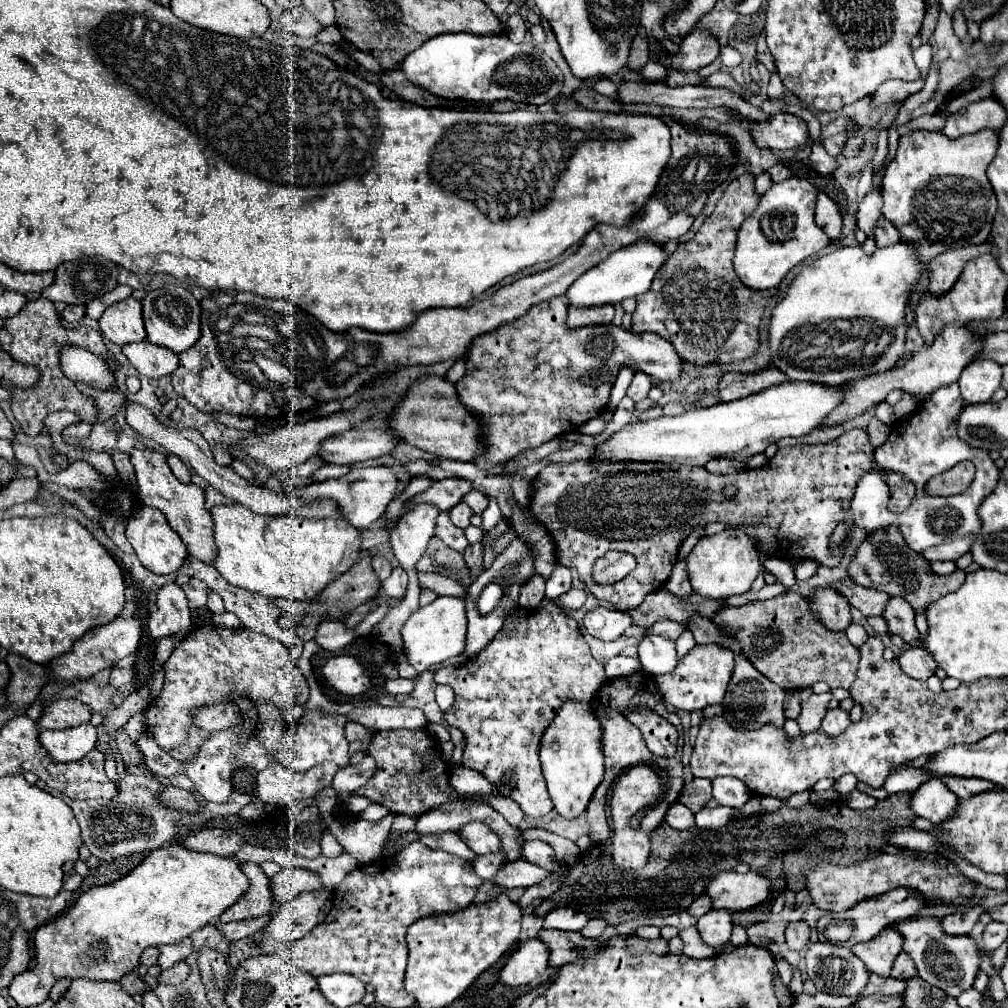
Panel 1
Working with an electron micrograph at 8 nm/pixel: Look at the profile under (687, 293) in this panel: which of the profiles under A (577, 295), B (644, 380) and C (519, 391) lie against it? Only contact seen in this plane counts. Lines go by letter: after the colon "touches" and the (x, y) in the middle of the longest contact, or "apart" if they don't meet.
A: touches (652, 279)
B: apart
C: touches (662, 338)

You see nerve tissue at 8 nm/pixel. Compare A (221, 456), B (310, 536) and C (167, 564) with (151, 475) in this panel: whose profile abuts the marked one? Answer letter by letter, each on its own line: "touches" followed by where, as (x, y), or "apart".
A: apart
B: touches (213, 536)
C: touches (170, 526)

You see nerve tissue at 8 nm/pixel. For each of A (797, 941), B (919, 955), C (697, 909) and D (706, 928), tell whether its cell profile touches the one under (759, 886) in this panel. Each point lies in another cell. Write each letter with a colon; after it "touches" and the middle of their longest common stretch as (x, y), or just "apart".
A: apart
B: apart
C: touches (709, 899)
D: touches (720, 909)

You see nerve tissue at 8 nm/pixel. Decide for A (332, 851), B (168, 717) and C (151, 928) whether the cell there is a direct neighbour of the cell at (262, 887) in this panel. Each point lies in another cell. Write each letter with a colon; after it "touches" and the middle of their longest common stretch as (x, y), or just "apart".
A: apart
B: apart
C: touches (241, 894)

